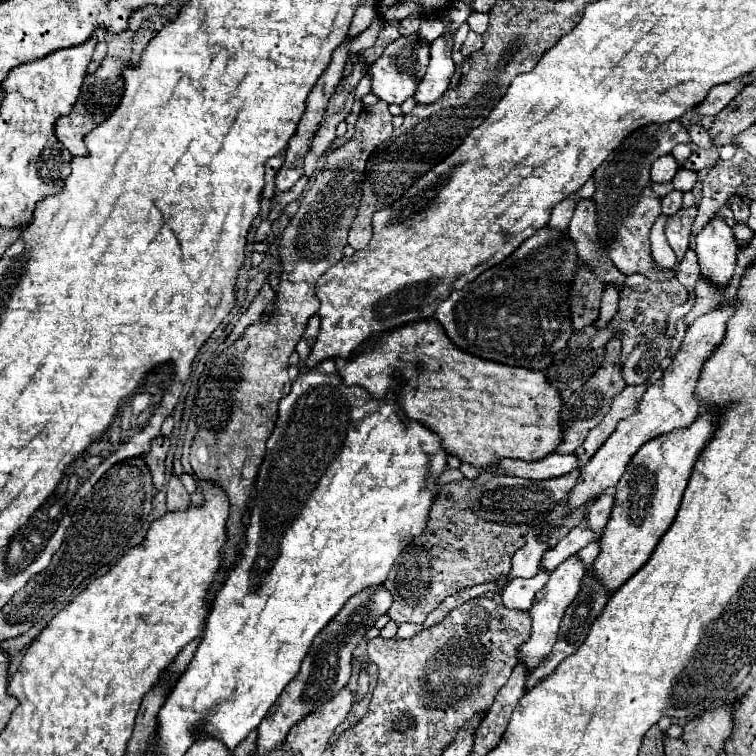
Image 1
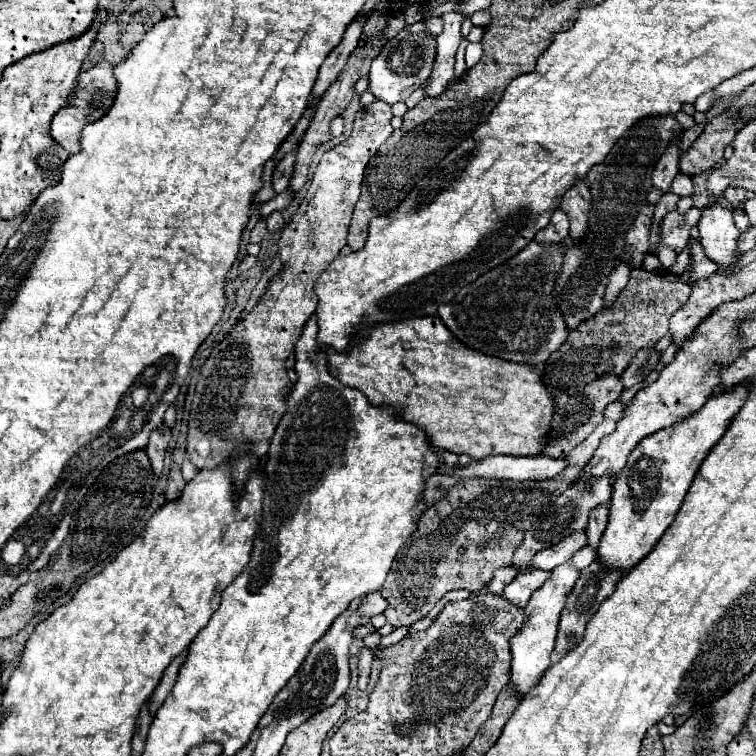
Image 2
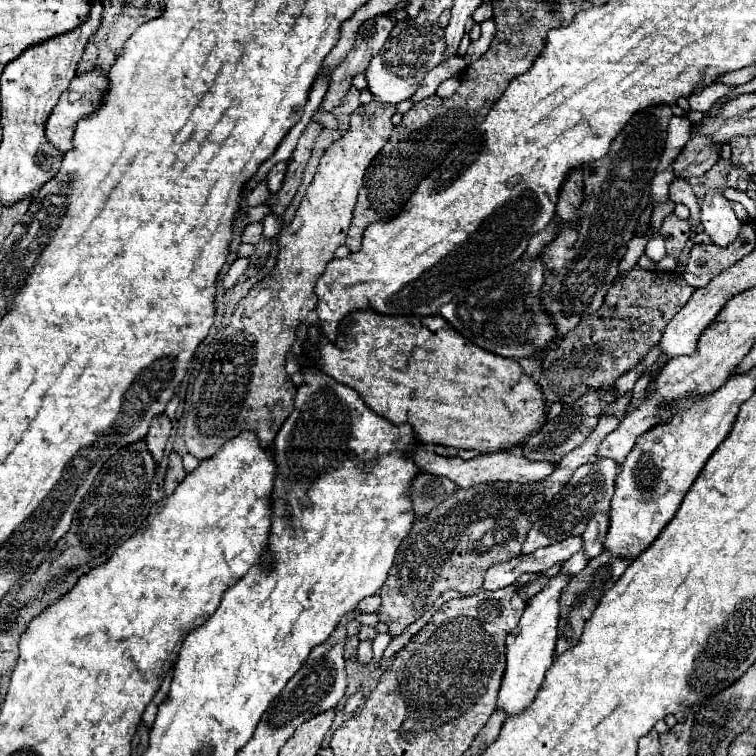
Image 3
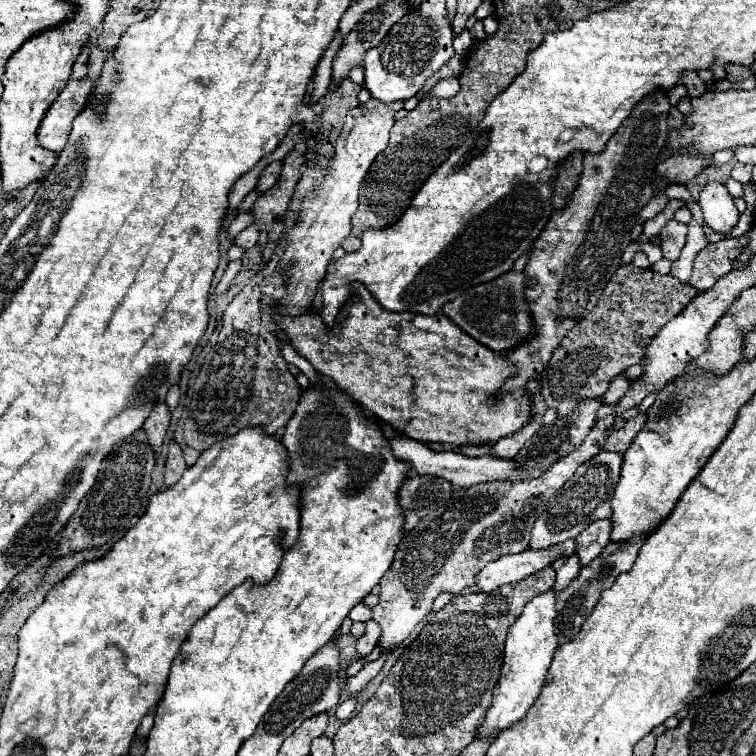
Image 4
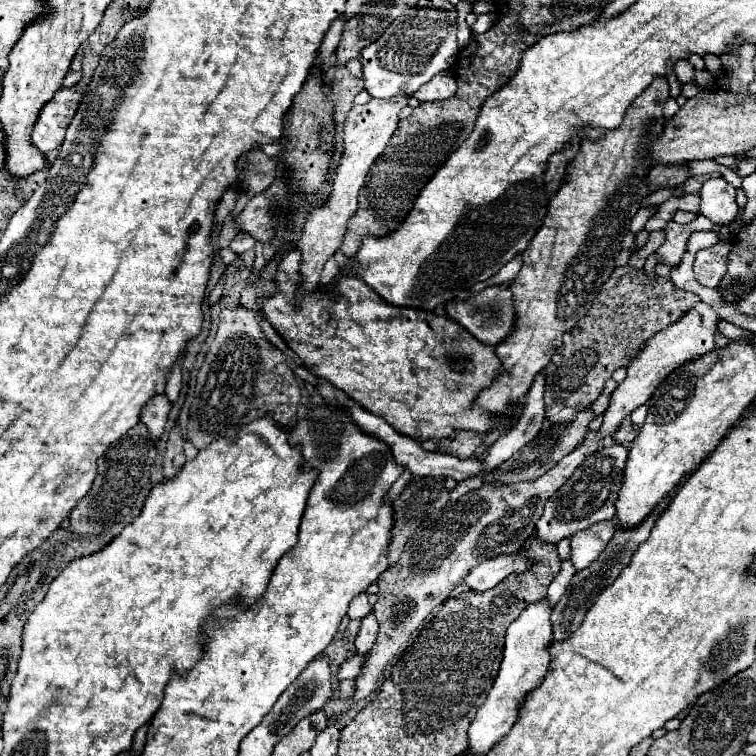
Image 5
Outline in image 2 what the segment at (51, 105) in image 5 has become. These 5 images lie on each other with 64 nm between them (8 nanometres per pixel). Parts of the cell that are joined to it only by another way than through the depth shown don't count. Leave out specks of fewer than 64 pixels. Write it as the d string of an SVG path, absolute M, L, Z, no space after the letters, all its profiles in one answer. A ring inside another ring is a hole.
M102 60L94 68L82 72L82 76L78 76L76 92L68 98L68 104L64 108L60 108L54 114L54 118L52 118L52 124L50 124L50 136L52 136L52 140L58 142L70 154L80 152L78 136L80 136L82 126L104 116L104 112L114 102L114 92L116 92L116 80L114 80L114 74L112 74L112 64L108 64L108 62Z

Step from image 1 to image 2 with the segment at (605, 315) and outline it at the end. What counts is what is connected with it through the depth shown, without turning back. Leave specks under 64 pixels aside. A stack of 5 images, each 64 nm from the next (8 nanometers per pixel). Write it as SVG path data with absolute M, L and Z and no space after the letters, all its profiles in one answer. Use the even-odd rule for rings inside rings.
M620 262L620 264L616 266L616 270L614 270L612 276L610 276L608 288L606 288L606 296L604 296L604 304L606 304L606 306L616 298L616 294L618 294L618 292L622 290L622 286L628 282L630 272L632 272L630 262Z

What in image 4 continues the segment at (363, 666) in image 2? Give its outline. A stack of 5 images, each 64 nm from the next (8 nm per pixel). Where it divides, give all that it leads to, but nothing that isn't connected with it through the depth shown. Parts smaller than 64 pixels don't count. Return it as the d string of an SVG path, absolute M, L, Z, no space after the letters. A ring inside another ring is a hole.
M374 620L364 622L364 626L366 626L364 634L362 634L362 636L358 638L358 642L356 642L358 656L366 656L366 654L370 654L370 652L374 650L376 642L378 642L378 636L380 636L380 628L378 628L378 624L376 624Z

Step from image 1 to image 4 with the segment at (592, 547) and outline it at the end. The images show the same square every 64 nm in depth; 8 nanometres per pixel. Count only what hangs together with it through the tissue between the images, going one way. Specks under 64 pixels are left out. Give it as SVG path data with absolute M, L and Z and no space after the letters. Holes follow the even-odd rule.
M570 556L570 558L566 560L566 564L556 572L556 582L554 582L552 590L554 590L554 592L564 590L564 588L570 584L570 580L574 580L574 576L578 576L578 570L580 570L578 558L576 558L576 556Z

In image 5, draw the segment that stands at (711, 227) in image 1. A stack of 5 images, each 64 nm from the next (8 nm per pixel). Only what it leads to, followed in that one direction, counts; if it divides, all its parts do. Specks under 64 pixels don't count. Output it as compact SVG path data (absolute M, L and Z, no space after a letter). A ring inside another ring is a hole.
M710 178L700 190L700 214L714 224L730 224L738 214L736 188L724 178Z

